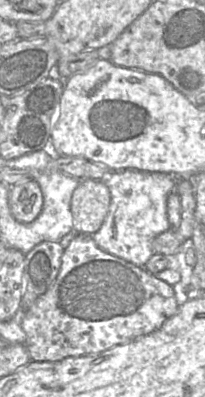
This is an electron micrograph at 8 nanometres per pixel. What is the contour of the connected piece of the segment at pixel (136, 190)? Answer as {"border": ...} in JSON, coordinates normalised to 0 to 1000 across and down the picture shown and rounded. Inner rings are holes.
{"border":[[[585,428],[537,431],[483,453],[527,471],[541,506],[488,577],[444,589],[454,605],[498,630],[673,673],[707,673],[751,640],[751,599],[834,577],[815,544],[815,501],[854,479],[859,446],[776,433]]]}

